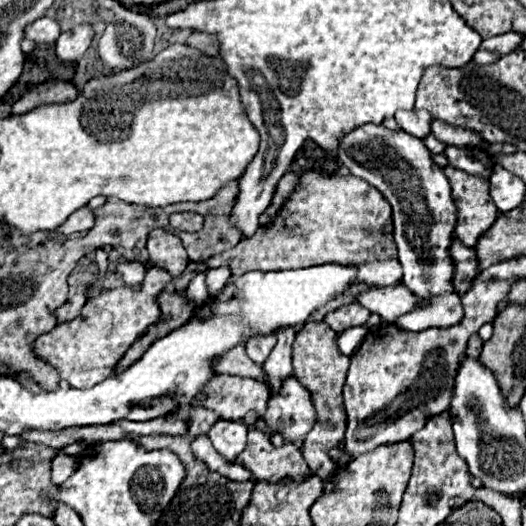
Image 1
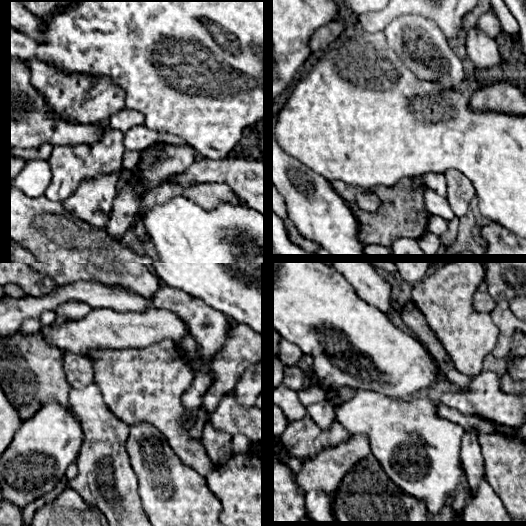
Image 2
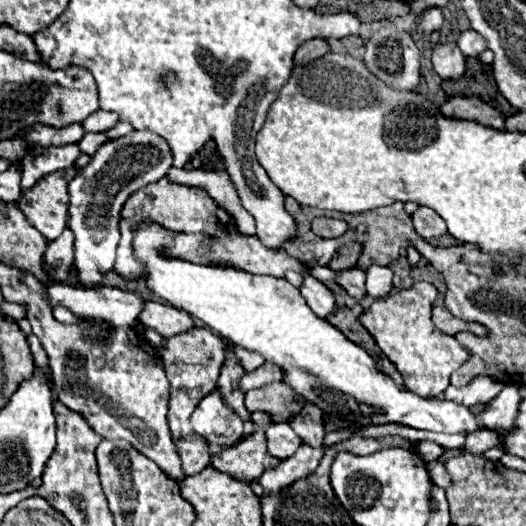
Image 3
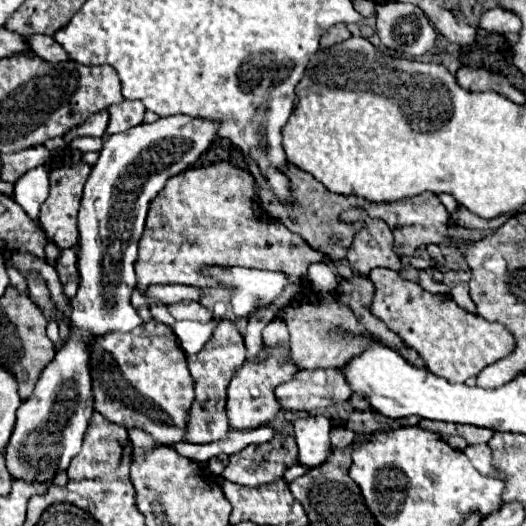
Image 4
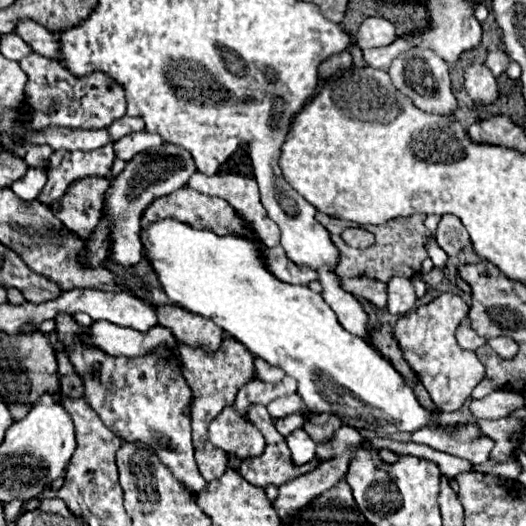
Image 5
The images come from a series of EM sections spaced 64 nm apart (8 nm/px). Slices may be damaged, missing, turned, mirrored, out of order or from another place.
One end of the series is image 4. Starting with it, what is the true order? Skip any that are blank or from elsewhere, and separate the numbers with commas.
4, 1, 3, 5, 2

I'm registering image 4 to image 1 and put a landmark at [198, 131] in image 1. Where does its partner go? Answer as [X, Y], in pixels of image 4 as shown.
[338, 125]

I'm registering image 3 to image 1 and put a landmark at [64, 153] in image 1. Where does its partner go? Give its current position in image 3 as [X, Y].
[451, 162]

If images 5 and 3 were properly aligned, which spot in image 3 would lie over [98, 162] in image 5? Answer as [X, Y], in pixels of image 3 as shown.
[70, 157]

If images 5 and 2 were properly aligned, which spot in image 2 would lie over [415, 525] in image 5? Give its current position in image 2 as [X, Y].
[442, 491]

